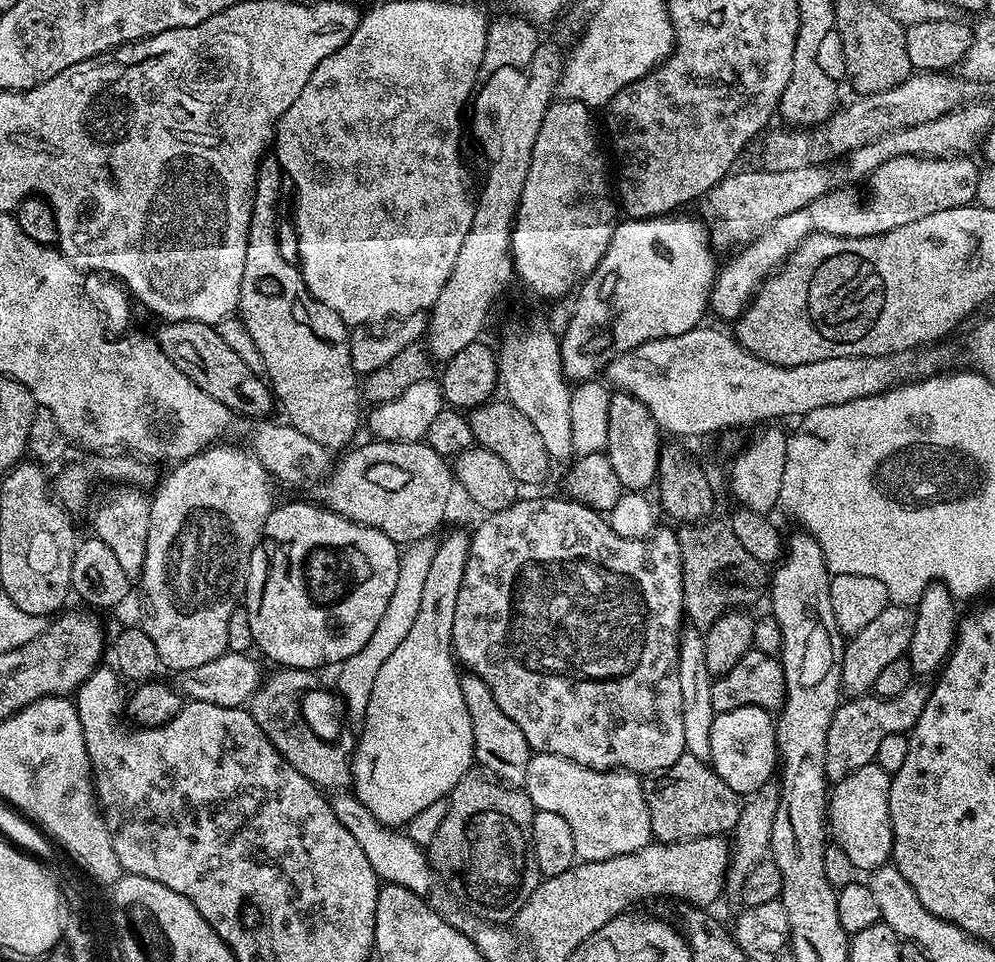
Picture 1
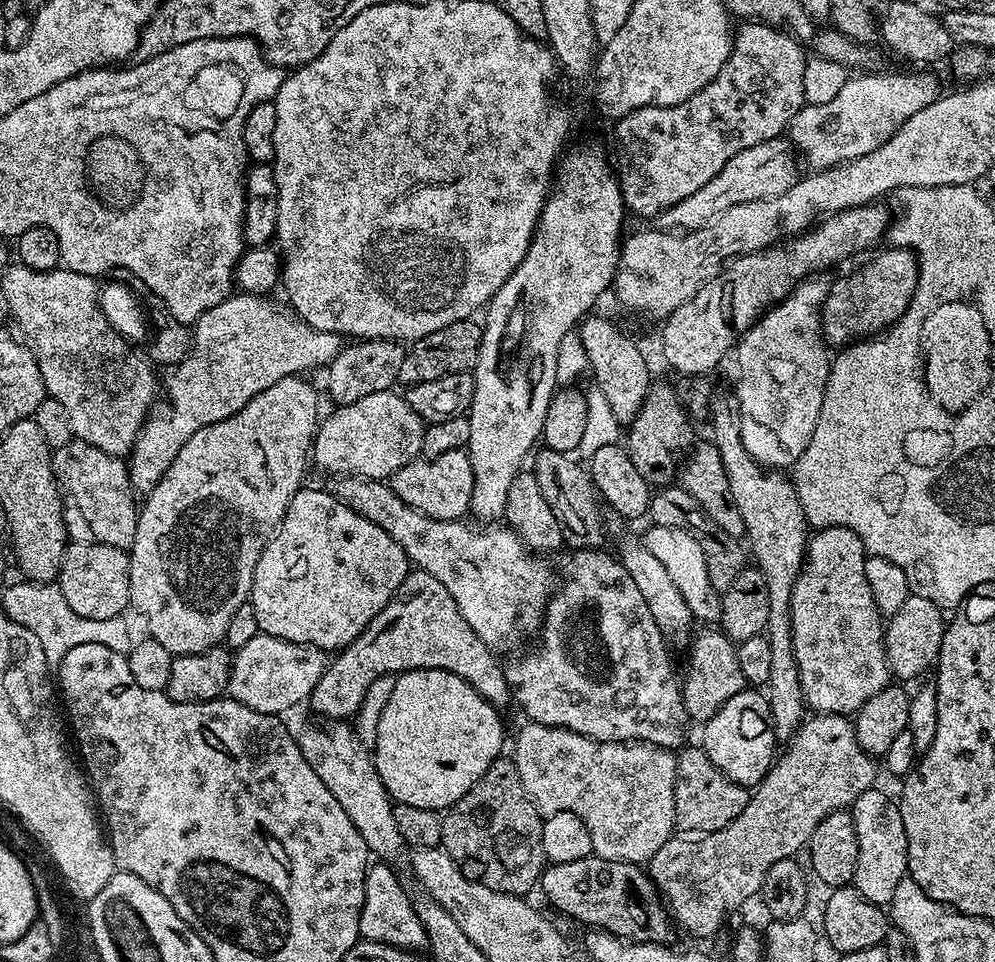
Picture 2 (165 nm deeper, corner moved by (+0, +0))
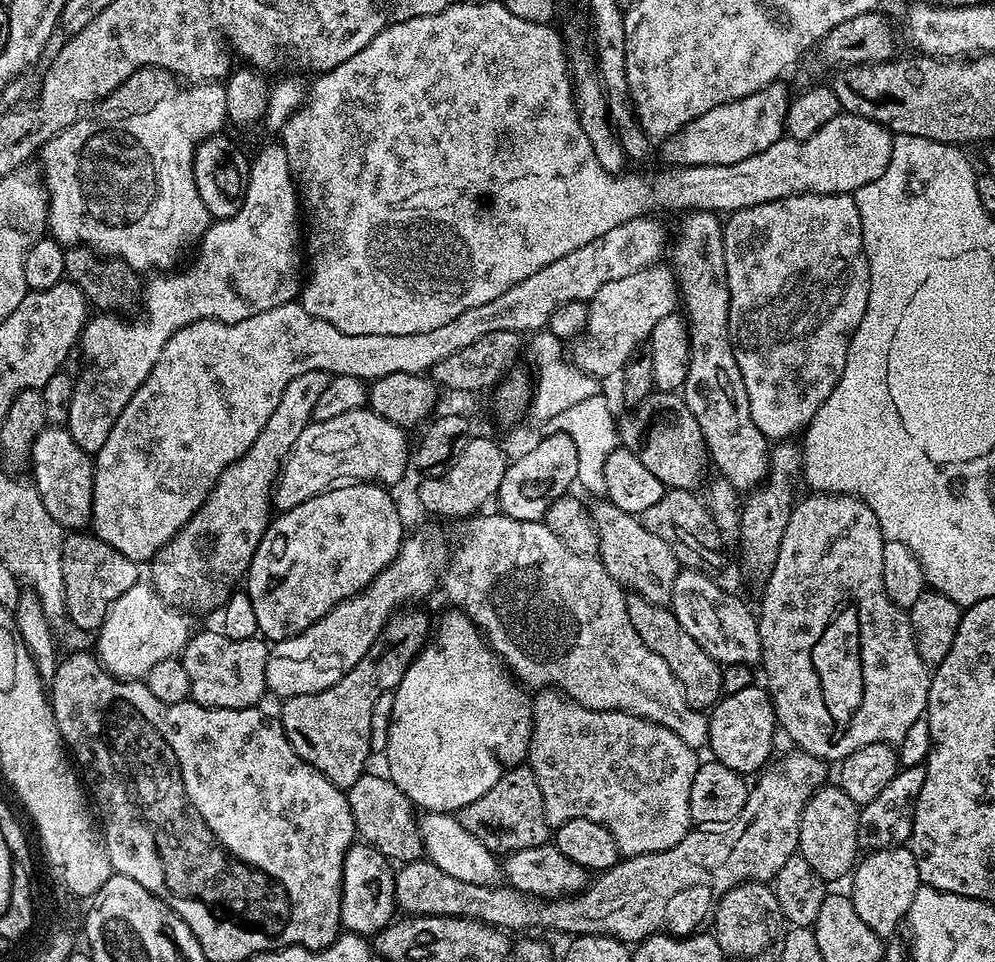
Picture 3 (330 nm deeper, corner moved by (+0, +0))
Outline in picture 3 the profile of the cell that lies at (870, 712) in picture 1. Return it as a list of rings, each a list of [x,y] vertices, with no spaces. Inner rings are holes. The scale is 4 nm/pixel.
[[[792,750],[789,756],[784,756],[780,761],[777,759],[771,766],[765,767],[763,771],[755,777],[754,783],[749,787],[748,797],[746,798],[746,806],[742,810],[742,814],[738,814],[738,818],[734,818],[729,824],[717,827],[715,830],[689,830],[686,838],[682,838],[682,842],[678,842],[678,846],[670,846],[670,850],[665,852],[655,852],[654,854],[642,854],[641,856],[629,856],[616,861],[616,865],[607,868],[605,872],[599,873],[589,883],[583,892],[576,893],[575,896],[557,896],[552,899],[537,899],[534,896],[526,896],[523,892],[517,891],[516,888],[507,886],[499,886],[491,888],[490,886],[474,886],[473,883],[460,882],[452,875],[446,874],[434,865],[427,858],[421,858],[410,862],[409,864],[397,867],[394,875],[396,877],[396,907],[401,913],[410,916],[462,916],[465,920],[481,920],[483,924],[491,924],[494,928],[501,930],[511,930],[513,933],[520,932],[523,928],[553,928],[556,932],[569,932],[569,937],[578,936],[613,936],[615,940],[623,940],[629,946],[635,946],[641,940],[645,940],[648,936],[657,934],[667,934],[670,936],[690,936],[697,931],[696,928],[704,919],[713,915],[716,903],[724,897],[730,890],[734,890],[734,886],[745,884],[747,880],[758,880],[761,882],[772,882],[778,874],[778,870],[785,865],[786,860],[791,856],[797,855],[798,852],[798,826],[802,818],[802,810],[806,806],[806,802],[812,795],[816,793],[817,788],[821,787],[829,779],[829,765],[823,760],[814,758],[810,754],[799,750]]]

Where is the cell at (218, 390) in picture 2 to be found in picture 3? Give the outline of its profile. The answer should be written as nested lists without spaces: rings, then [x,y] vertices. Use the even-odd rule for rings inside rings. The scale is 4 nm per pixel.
[[[646,215],[634,218],[630,222],[622,222],[622,226],[614,226],[614,230],[602,234],[602,238],[594,238],[594,242],[586,242],[586,246],[578,246],[578,250],[566,254],[566,258],[558,258],[558,262],[550,262],[550,266],[542,266],[542,270],[530,274],[530,278],[522,278],[522,282],[518,282],[518,286],[510,286],[510,290],[506,290],[506,294],[498,294],[498,298],[494,298],[491,302],[485,302],[482,306],[474,306],[470,310],[466,310],[466,314],[458,314],[458,318],[454,318],[454,322],[446,322],[446,326],[438,326],[434,330],[426,330],[422,334],[342,334],[342,330],[330,326],[330,322],[322,322],[322,318],[314,318],[314,314],[306,311],[304,305],[299,302],[274,306],[274,310],[254,314],[250,318],[239,320],[233,324],[227,324],[221,320],[199,320],[193,324],[187,324],[182,330],[175,332],[170,338],[170,342],[166,342],[166,346],[162,346],[162,354],[158,354],[158,362],[154,362],[154,370],[150,370],[146,382],[142,382],[142,386],[138,386],[138,390],[134,390],[134,398],[130,398],[130,402],[126,402],[122,414],[118,414],[118,422],[114,422],[114,430],[110,430],[110,438],[106,438],[102,450],[94,453],[91,531],[102,542],[106,542],[106,546],[114,546],[114,550],[118,550],[118,554],[126,554],[126,558],[137,562],[151,561],[152,557],[162,550],[162,546],[171,542],[182,530],[182,526],[186,526],[186,522],[190,522],[192,515],[206,502],[206,498],[215,486],[216,479],[222,474],[222,470],[226,470],[226,466],[230,466],[238,458],[242,458],[246,454],[246,450],[250,450],[250,446],[254,446],[254,438],[258,438],[258,434],[262,434],[262,430],[266,426],[266,422],[270,422],[270,414],[274,414],[286,386],[290,386],[290,382],[294,378],[298,378],[298,374],[318,370],[319,372],[327,372],[332,376],[356,376],[365,382],[377,380],[386,374],[424,374],[438,362],[442,362],[442,358],[450,358],[450,354],[454,354],[457,350],[463,350],[465,346],[470,346],[470,342],[478,342],[478,338],[486,338],[486,334],[494,334],[494,330],[510,330],[521,334],[539,333],[547,325],[554,310],[558,310],[558,306],[562,306],[566,302],[592,300],[594,294],[598,294],[598,290],[602,290],[602,286],[606,286],[606,282],[618,282],[618,278],[626,278],[626,274],[634,274],[638,270],[655,265],[659,261],[656,259],[660,256],[660,228],[652,220],[655,219],[651,215]]]

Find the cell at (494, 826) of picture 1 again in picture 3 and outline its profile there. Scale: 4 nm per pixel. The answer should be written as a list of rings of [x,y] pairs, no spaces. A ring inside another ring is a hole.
[[[509,768],[482,798],[474,798],[470,806],[460,809],[458,819],[462,826],[495,854],[507,854],[526,850],[530,846],[549,843],[550,825],[542,802],[542,790],[538,790],[538,778],[531,768]]]

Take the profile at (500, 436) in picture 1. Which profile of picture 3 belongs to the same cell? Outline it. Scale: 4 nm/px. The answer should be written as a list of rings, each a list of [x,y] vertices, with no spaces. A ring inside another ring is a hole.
[[[606,498],[601,499],[601,504],[591,505],[590,515],[600,543],[598,558],[604,563],[610,578],[617,580],[620,587],[629,593],[646,598],[646,602],[671,605],[675,578],[682,571],[682,565],[670,546],[657,535],[650,534],[633,513],[618,510],[618,506]]]

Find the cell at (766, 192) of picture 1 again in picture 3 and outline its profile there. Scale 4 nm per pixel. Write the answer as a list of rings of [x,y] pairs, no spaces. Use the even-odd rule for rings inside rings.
[[[649,266],[618,282],[606,282],[592,300],[587,301],[586,330],[571,341],[570,363],[586,375],[597,378],[623,373],[625,364],[637,355],[640,343],[651,337],[654,326],[678,308],[678,287],[667,267]]]

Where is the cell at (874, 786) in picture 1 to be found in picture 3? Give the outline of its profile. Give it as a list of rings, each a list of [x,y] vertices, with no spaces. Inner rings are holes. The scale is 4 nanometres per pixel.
[[[911,847],[878,848],[861,855],[851,873],[851,880],[850,895],[854,910],[858,910],[858,918],[862,918],[862,922],[866,922],[874,934],[885,938],[897,935],[899,928],[896,927],[905,923],[910,902],[914,902],[914,894],[922,887],[918,862]]]

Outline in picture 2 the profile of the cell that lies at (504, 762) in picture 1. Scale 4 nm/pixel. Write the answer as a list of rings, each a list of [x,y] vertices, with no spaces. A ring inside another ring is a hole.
[[[412,570],[364,633],[331,657],[322,678],[318,678],[318,686],[314,686],[310,705],[318,715],[329,716],[329,721],[344,722],[355,717],[370,682],[378,677],[413,668],[441,668],[462,678],[475,692],[482,694],[486,702],[504,710],[512,700],[512,692],[504,673],[505,665],[500,664],[496,656],[499,655],[492,647],[470,630],[470,622],[462,618],[454,598],[450,598],[450,590],[446,590],[434,574]]]

